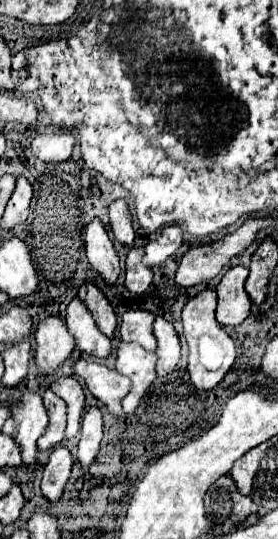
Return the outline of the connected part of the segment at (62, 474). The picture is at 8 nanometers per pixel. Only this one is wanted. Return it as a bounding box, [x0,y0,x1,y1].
[41,447,71,501]

